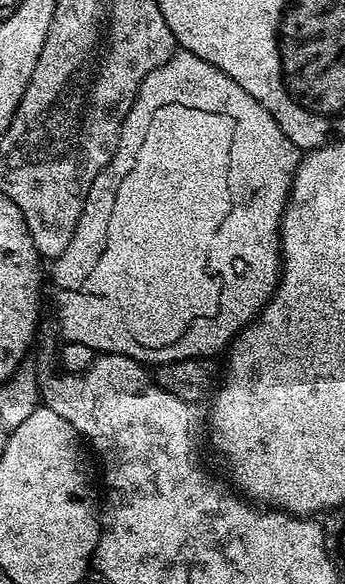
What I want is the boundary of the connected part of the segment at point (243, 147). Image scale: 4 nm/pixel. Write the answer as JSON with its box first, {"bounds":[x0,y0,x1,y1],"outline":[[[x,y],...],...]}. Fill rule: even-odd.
{"bounds":[53,48,300,364],"outline":[[[178,48],[173,56],[160,68],[148,72],[138,89],[138,98],[132,104],[122,125],[120,140],[112,160],[94,177],[92,188],[86,197],[72,244],[59,258],[53,259],[54,298],[58,301],[58,326],[63,339],[76,344],[88,344],[96,352],[123,354],[143,364],[161,364],[188,360],[189,358],[210,358],[214,353],[225,351],[230,343],[246,329],[263,306],[270,301],[280,281],[280,223],[286,201],[290,199],[290,186],[294,173],[298,171],[300,151],[288,140],[288,136],[276,124],[272,112],[264,108],[236,80],[232,80],[220,68],[200,60],[192,52]]]}

